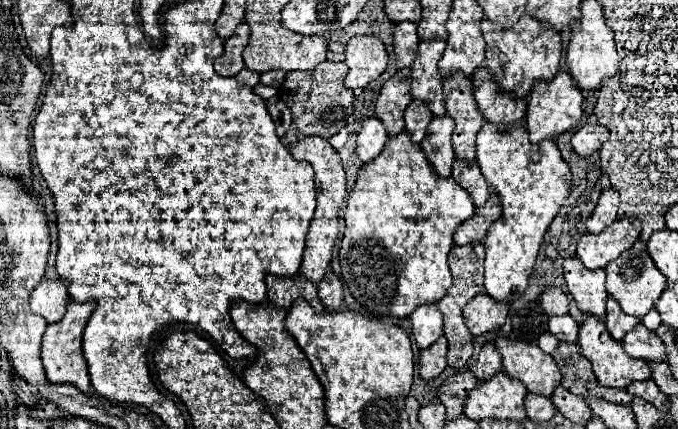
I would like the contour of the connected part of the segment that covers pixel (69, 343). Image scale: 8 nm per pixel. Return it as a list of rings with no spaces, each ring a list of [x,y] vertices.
[[[71,301],[65,317],[47,327],[47,331],[43,335],[43,345],[41,345],[41,361],[47,371],[47,379],[55,384],[71,383],[87,395],[93,395],[93,389],[87,363],[85,363],[83,351],[81,351],[81,337],[83,337],[83,329],[85,329],[91,313],[95,311],[95,305],[97,305],[95,301],[87,301],[87,303]]]

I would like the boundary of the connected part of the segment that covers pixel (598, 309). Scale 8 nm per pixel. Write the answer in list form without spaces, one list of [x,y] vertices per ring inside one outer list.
[[[577,257],[567,259],[563,263],[563,271],[567,289],[575,299],[577,307],[587,315],[605,319],[605,301],[609,297],[605,289],[605,271],[591,271]]]

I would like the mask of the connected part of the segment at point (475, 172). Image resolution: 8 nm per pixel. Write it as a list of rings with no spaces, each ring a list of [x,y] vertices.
[[[455,161],[453,179],[469,193],[469,197],[473,199],[473,205],[477,209],[485,207],[491,193],[489,193],[489,185],[487,185],[477,161],[473,161],[473,165],[461,165],[461,161]]]

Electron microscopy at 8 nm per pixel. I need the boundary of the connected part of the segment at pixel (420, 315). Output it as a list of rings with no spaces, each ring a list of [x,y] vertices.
[[[433,303],[419,305],[411,313],[409,319],[411,319],[411,325],[413,325],[415,343],[421,349],[433,345],[443,335],[443,317],[441,317],[441,311]]]

